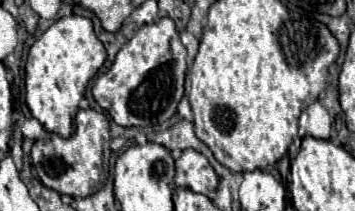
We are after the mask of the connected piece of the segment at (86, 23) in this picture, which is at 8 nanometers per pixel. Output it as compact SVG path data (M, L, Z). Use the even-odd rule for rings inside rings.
M85 16L59 18L47 32L43 32L29 48L25 62L25 88L27 106L31 114L49 130L63 138L73 132L73 120L79 102L85 96L89 80L103 66L107 52L93 32L93 22Z

